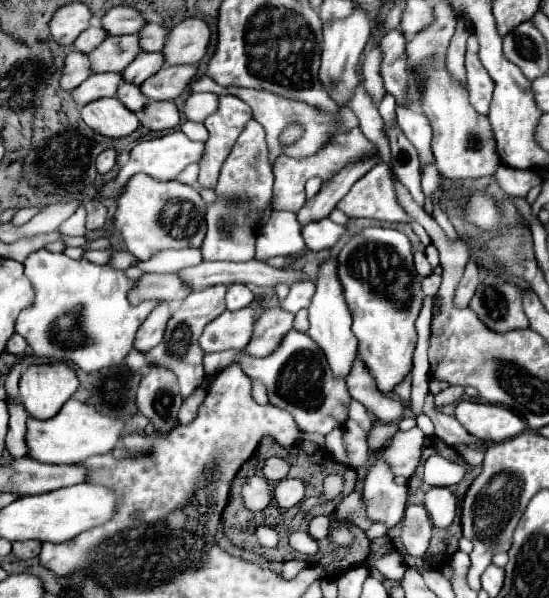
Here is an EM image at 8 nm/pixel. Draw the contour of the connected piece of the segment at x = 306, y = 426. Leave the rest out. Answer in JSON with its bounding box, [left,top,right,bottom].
[204,331,350,435]

